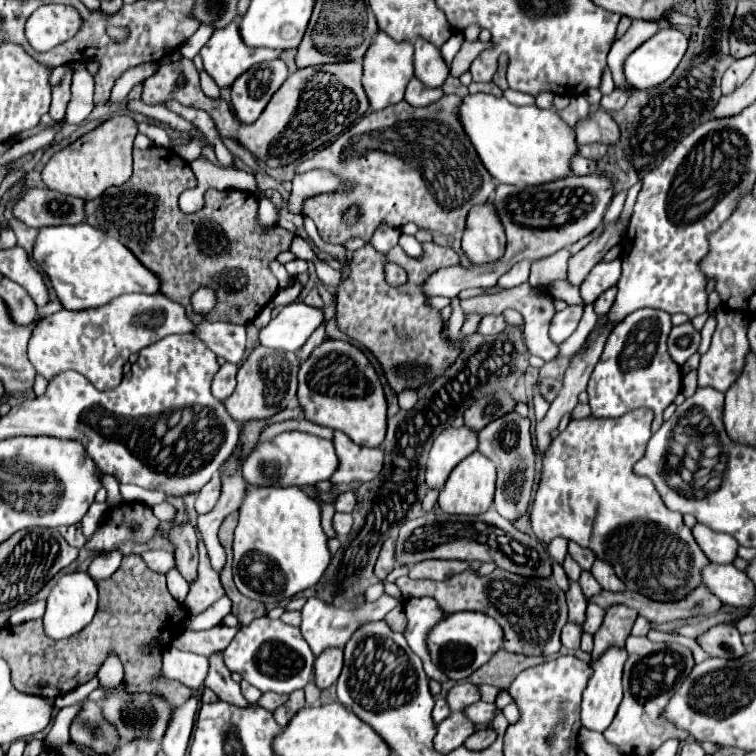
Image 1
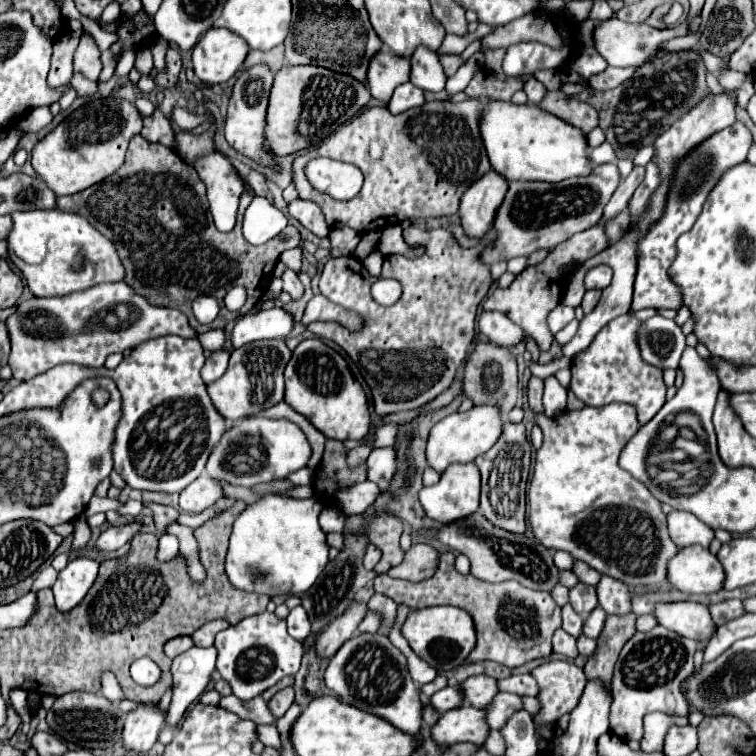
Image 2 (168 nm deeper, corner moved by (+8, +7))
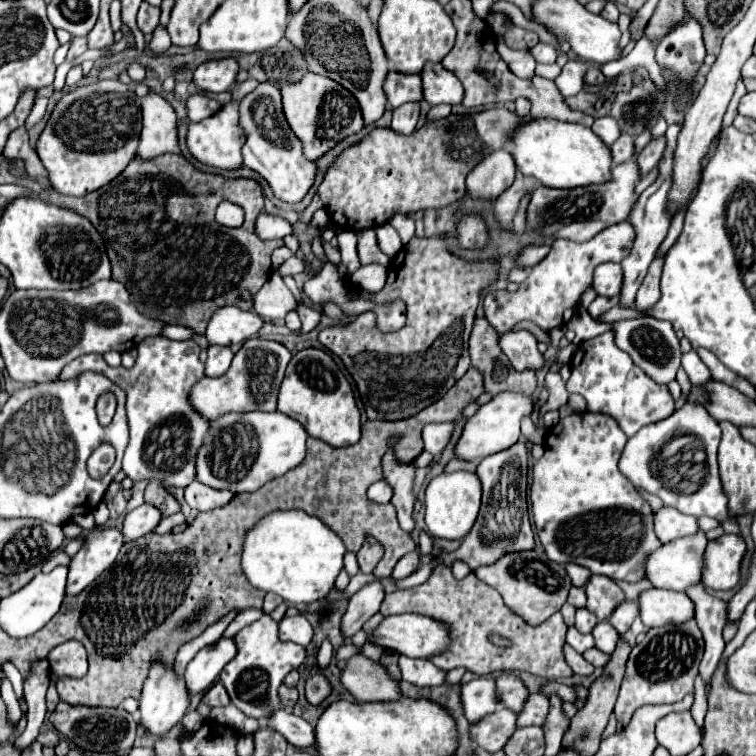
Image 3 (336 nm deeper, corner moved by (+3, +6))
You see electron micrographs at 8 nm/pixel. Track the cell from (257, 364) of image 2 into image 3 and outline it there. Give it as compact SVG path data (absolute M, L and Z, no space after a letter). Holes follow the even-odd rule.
M249 338L245 344L239 348L235 354L231 368L227 374L221 374L217 378L203 376L189 392L189 404L205 418L217 418L227 412L251 412L251 410L263 410L263 412L273 412L277 406L277 392L285 374L285 368L291 360L291 352L271 340L261 340L261 338Z

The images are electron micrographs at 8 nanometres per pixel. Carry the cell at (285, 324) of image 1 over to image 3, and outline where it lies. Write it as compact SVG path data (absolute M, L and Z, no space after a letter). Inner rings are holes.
M223 306L211 316L205 336L209 344L237 346L243 344L247 338L255 336L261 326L263 320L255 312L247 312L237 306Z

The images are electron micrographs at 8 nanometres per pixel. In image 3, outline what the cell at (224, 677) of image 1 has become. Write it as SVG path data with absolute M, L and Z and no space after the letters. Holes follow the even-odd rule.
M283 708L273 712L273 716L269 718L269 726L275 728L279 734L283 734L287 738L289 744L293 744L295 748L307 748L315 744L315 734L313 734L313 726L303 720L301 716L289 714Z

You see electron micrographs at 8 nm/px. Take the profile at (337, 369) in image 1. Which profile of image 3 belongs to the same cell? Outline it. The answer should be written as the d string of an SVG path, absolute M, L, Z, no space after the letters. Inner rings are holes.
M305 348L293 354L279 388L277 412L297 420L309 436L319 438L333 448L351 446L361 438L361 414L351 386L335 360L319 348Z

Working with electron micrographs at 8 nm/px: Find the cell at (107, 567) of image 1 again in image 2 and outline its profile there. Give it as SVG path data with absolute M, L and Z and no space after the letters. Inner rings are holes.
M136 517L136 521L132 525L126 527L108 527L96 541L94 549L102 551L102 553L112 553L116 549L120 549L126 541L130 541L140 529L140 517Z

